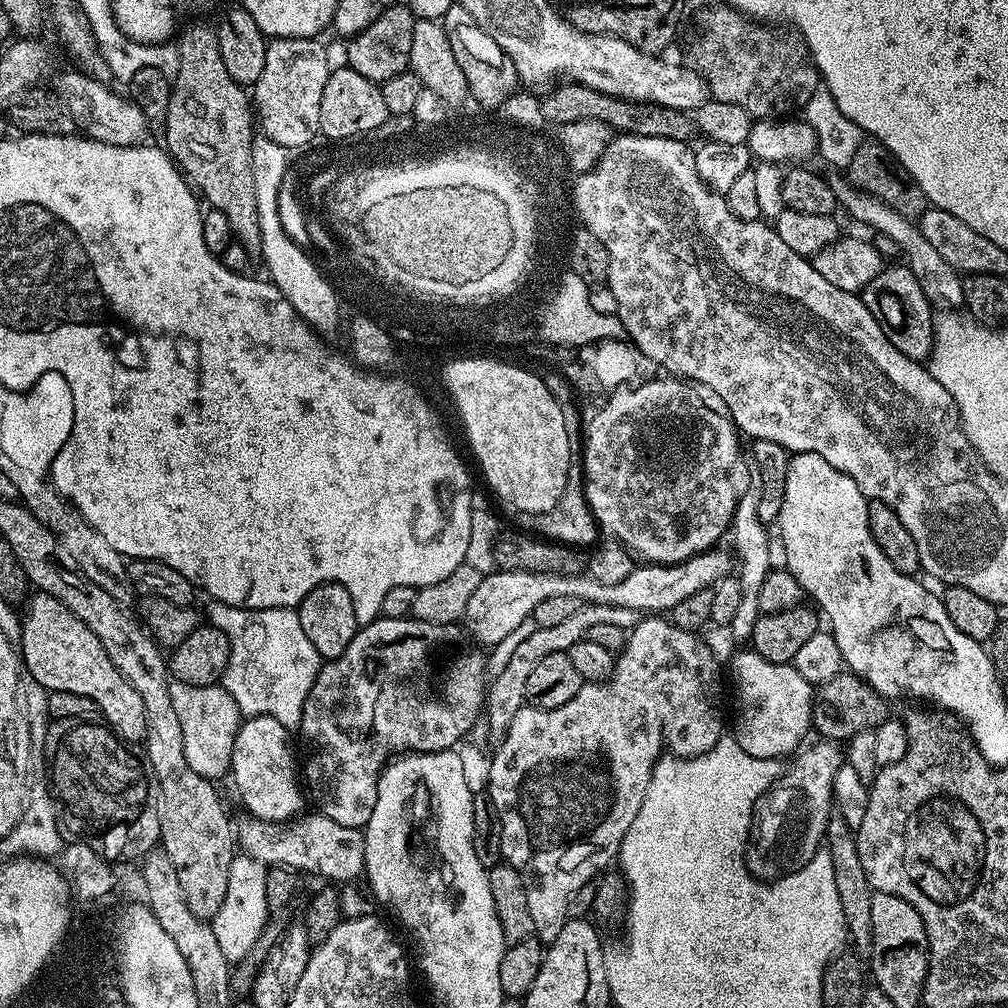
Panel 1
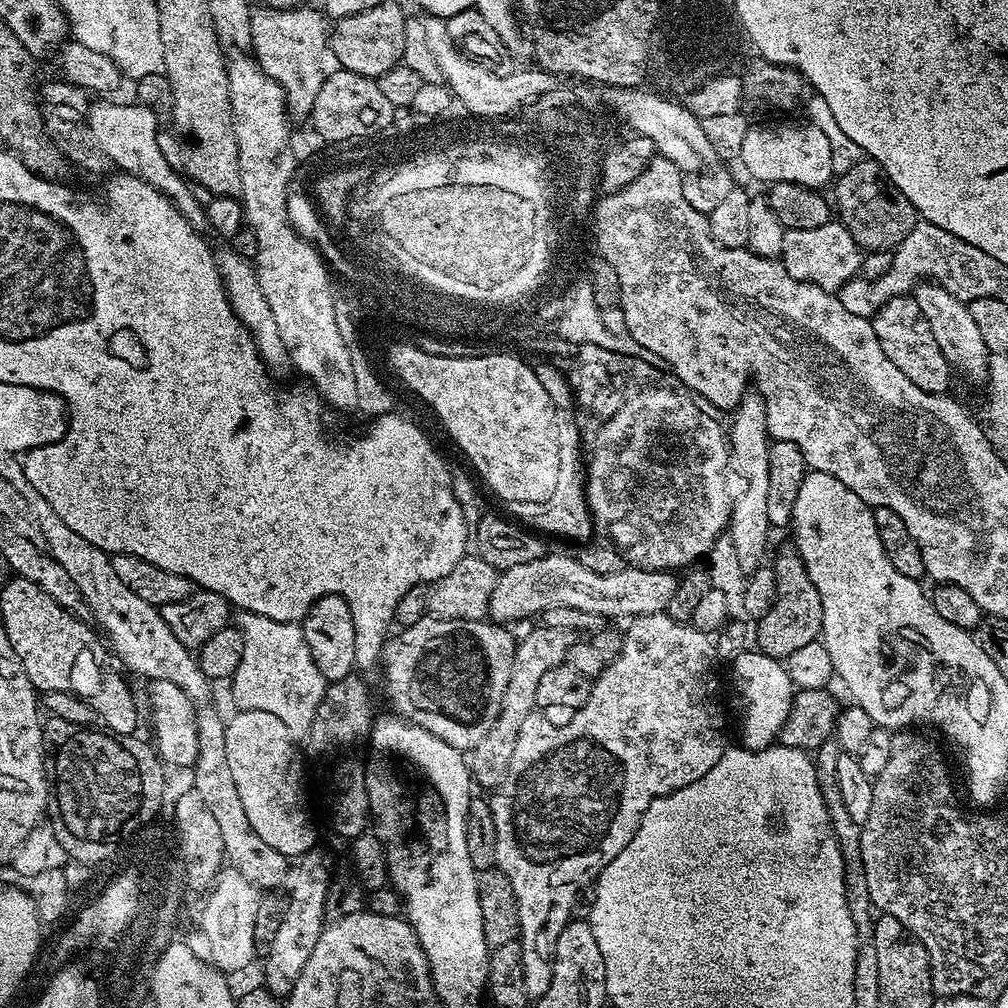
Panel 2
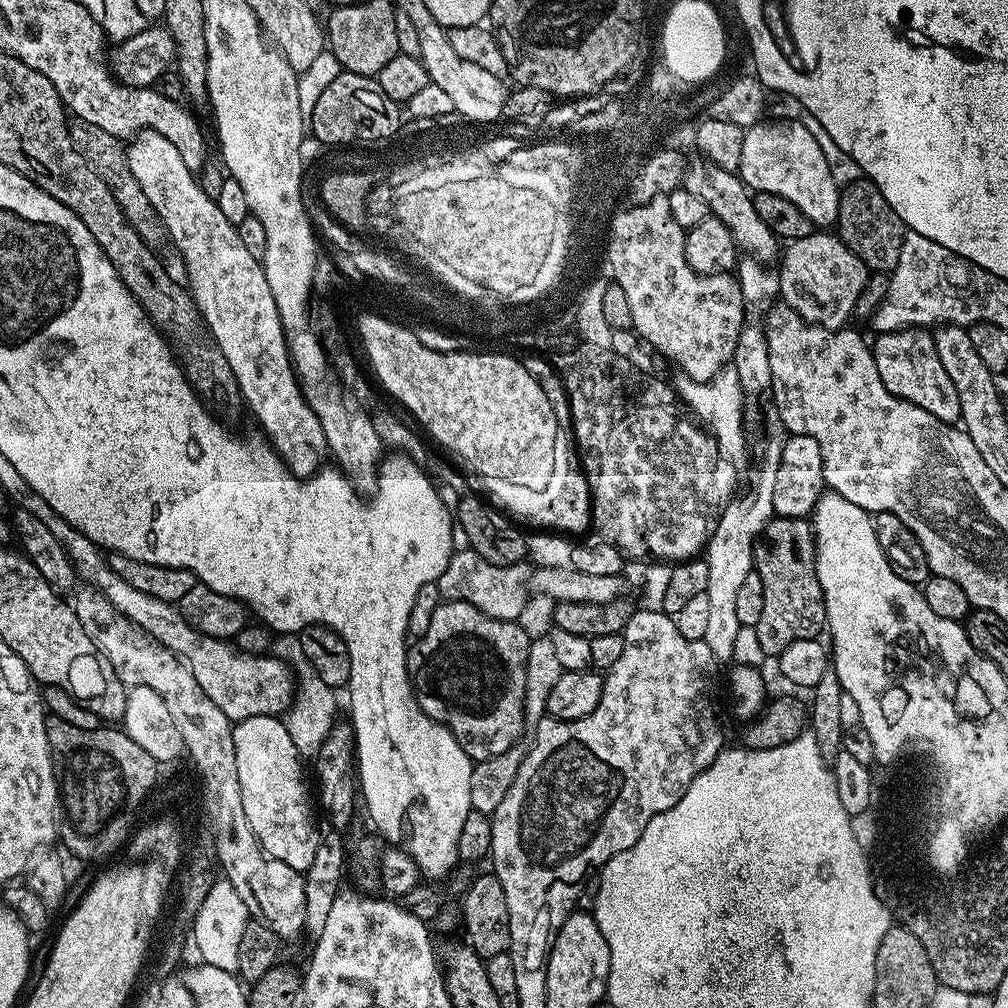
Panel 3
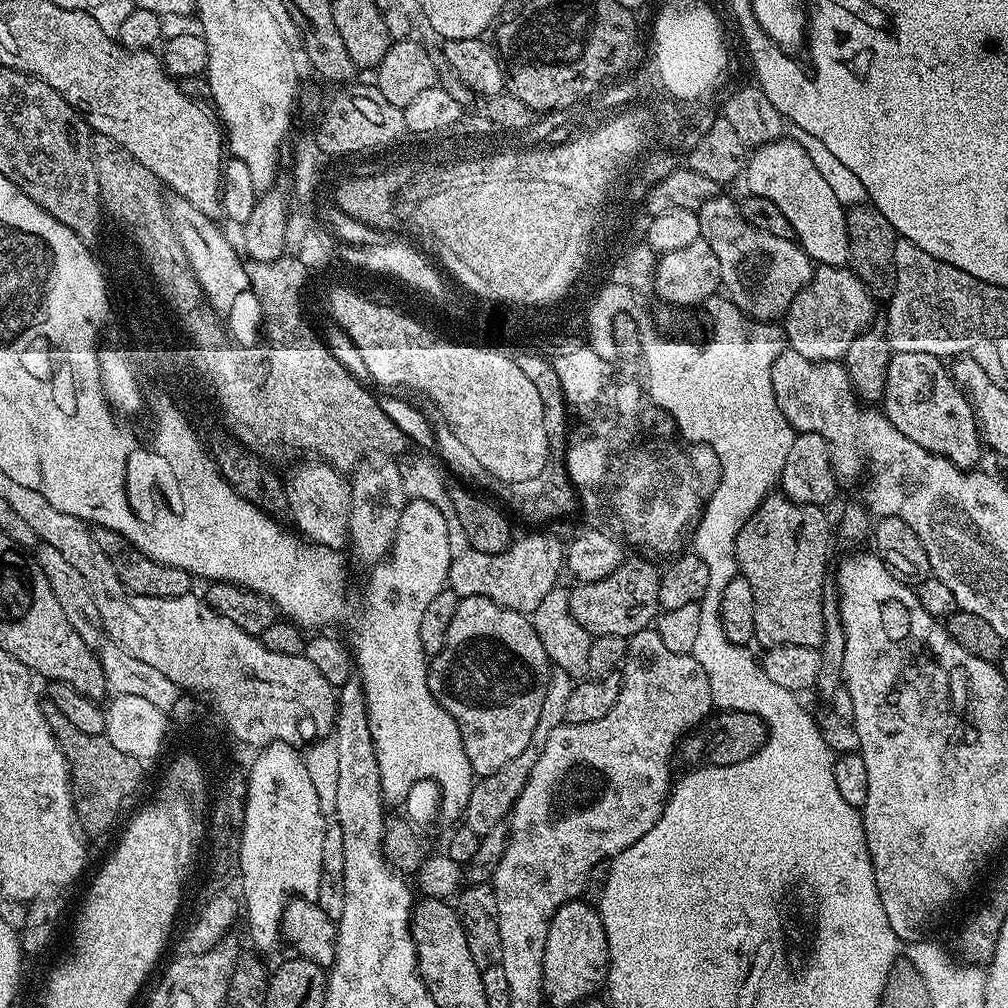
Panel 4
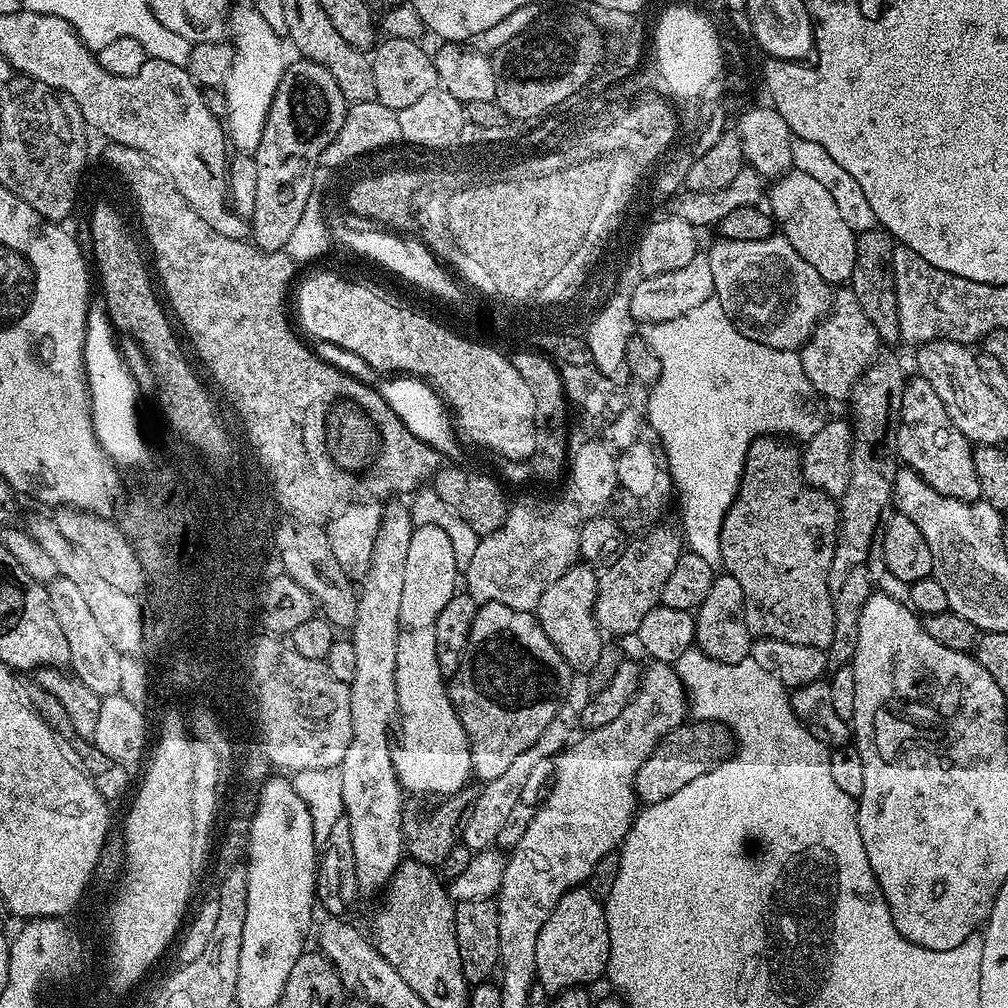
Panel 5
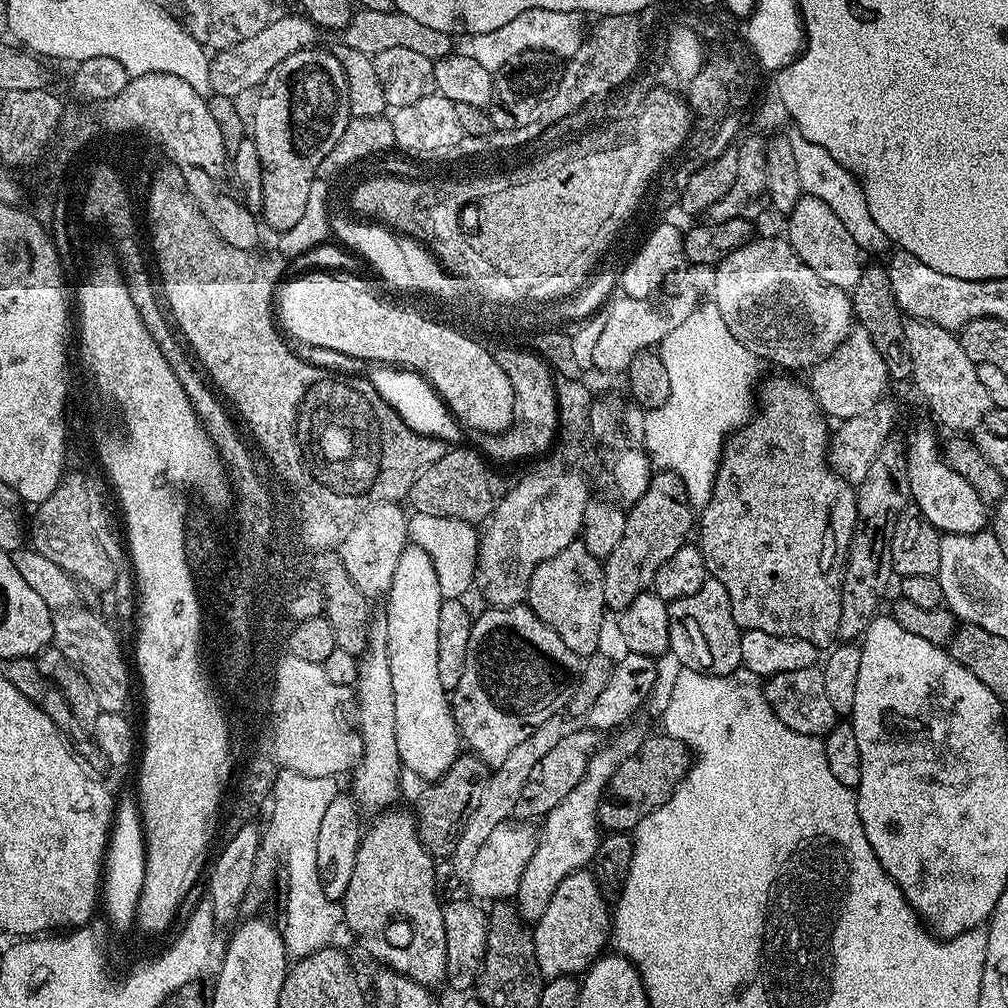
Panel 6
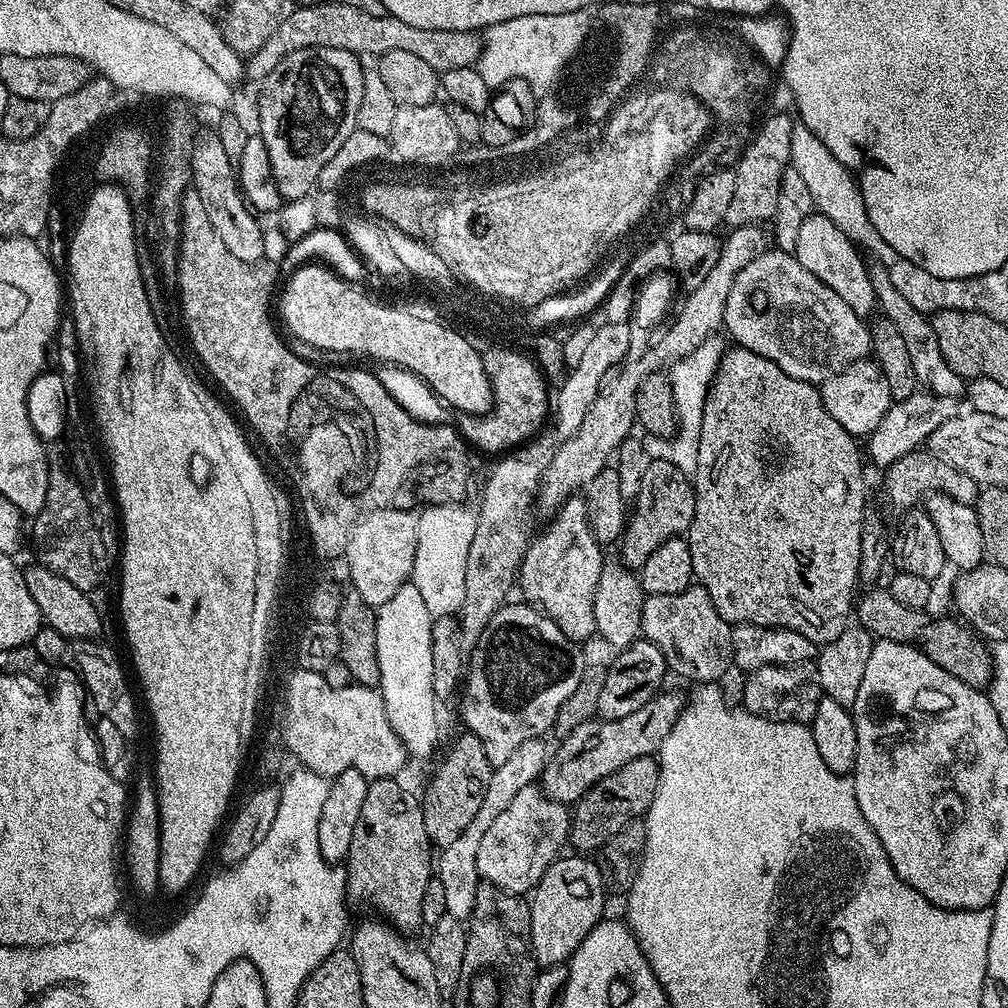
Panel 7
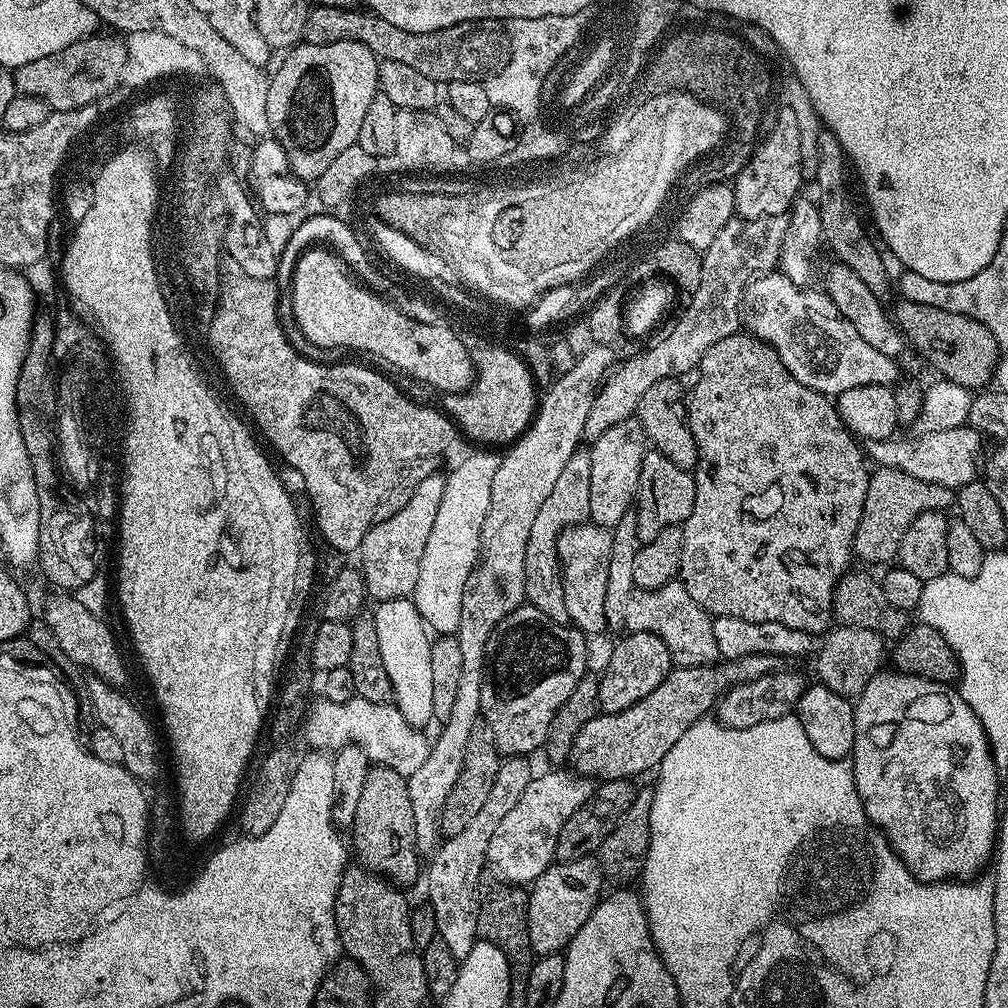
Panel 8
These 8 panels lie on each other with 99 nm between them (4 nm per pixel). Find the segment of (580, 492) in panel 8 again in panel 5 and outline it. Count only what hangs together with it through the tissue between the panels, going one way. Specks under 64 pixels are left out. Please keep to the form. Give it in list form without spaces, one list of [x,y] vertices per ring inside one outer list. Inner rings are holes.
[[[577,562],[562,574],[562,578],[558,578],[558,582],[550,582],[550,586],[546,586],[546,594],[538,598],[538,606],[534,609],[536,620],[542,630],[546,630],[546,638],[554,642],[554,650],[562,654],[573,673],[592,672],[606,643],[594,614],[597,579],[597,573],[587,563]]]

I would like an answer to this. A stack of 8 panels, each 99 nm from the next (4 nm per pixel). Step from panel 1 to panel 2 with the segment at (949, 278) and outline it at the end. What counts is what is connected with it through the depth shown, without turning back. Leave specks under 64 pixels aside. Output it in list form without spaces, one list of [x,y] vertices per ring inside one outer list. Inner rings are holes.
[[[931,282],[917,284],[914,295],[920,307],[920,314],[926,318],[926,322],[930,322],[930,330],[938,342],[938,350],[946,354],[946,362],[952,365],[959,375],[961,372],[966,379],[983,381],[988,375],[990,353],[986,342],[982,342],[978,325],[974,323],[974,318],[970,318],[967,303],[951,296],[941,284]]]

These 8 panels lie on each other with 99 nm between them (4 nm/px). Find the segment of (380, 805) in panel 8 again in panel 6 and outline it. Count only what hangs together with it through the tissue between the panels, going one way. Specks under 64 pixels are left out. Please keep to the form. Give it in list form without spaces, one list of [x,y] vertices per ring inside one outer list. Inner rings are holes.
[[[393,806],[383,813],[384,816],[372,829],[365,831],[360,838],[358,854],[354,858],[354,875],[350,877],[350,886],[346,886],[346,894],[342,901],[342,920],[350,931],[356,935],[356,940],[373,956],[376,960],[384,960],[387,967],[393,968],[404,976],[409,976],[414,982],[423,984],[429,990],[436,990],[439,984],[443,985],[446,980],[446,926],[444,925],[444,909],[442,900],[436,896],[434,888],[434,872],[436,860],[434,859],[428,847],[420,840],[420,829],[416,823],[415,815],[408,812],[401,806]]]

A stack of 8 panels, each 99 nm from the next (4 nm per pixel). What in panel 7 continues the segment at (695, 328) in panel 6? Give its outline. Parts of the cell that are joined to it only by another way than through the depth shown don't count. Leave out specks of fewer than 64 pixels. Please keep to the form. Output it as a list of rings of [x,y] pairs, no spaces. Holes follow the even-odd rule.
[[[713,334],[692,351],[689,356],[683,356],[679,362],[672,365],[670,379],[674,390],[674,406],[676,407],[675,433],[667,438],[662,436],[648,436],[643,441],[646,451],[654,460],[665,460],[678,470],[692,474],[696,471],[698,462],[698,437],[702,426],[702,410],[708,397],[708,391],[712,385],[712,379],[716,377],[716,371],[720,360],[724,357],[726,344],[720,341],[719,335]]]

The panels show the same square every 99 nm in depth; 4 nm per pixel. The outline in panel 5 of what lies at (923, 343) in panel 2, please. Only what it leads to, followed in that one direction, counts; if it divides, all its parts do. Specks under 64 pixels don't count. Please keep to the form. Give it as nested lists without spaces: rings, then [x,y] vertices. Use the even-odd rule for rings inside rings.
[[[913,378],[905,383],[895,447],[899,459],[942,495],[965,502],[981,499],[978,470],[974,468],[972,457],[974,445],[964,437],[962,430],[958,430],[958,426],[954,426],[942,398],[938,398],[938,390],[934,390],[930,382]]]

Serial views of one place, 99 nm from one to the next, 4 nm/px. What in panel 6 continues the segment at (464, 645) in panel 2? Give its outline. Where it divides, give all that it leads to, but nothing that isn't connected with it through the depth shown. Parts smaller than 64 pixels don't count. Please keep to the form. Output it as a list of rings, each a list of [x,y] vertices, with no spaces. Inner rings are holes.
[[[515,604],[513,608],[487,609],[472,621],[470,646],[466,654],[466,670],[462,670],[462,682],[450,693],[452,717],[456,720],[456,731],[465,745],[480,757],[483,764],[495,770],[510,758],[510,750],[518,750],[542,722],[557,715],[565,707],[573,687],[580,681],[582,657],[574,654],[542,618],[533,614],[524,604]]]

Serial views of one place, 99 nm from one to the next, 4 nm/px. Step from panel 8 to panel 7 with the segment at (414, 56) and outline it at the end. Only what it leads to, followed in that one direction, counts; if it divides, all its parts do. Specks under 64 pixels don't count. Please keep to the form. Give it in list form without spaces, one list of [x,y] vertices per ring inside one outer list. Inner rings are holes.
[[[314,2],[305,8],[296,6],[288,13],[288,17],[280,23],[278,30],[270,34],[270,38],[246,60],[246,72],[256,82],[262,82],[272,73],[274,66],[282,62],[290,54],[307,48],[333,48],[334,50],[350,50],[361,58],[378,58],[390,50],[402,50],[422,58],[429,66],[434,66],[438,74],[446,70],[462,70],[473,67],[474,57],[481,37],[476,32],[466,30],[422,30],[418,26],[410,26],[390,15],[375,16],[362,14],[362,10],[354,10],[354,6],[342,6],[338,2],[320,4]]]

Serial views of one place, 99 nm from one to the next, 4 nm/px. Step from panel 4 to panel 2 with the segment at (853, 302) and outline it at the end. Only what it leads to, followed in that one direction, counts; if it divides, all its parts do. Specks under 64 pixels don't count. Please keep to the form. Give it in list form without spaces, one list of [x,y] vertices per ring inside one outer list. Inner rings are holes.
[[[839,222],[813,226],[810,230],[787,229],[778,256],[790,278],[810,282],[830,293],[835,293],[843,287],[862,268],[862,249],[854,242],[846,225]]]

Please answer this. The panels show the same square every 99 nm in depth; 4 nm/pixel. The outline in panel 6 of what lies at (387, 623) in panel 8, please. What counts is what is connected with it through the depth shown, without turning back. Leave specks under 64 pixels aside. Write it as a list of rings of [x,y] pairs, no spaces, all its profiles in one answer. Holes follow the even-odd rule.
[[[409,543],[398,560],[398,570],[394,570],[392,586],[386,595],[388,601],[388,657],[390,674],[394,682],[394,710],[396,711],[396,741],[400,763],[424,782],[435,782],[450,770],[462,752],[462,741],[456,731],[456,720],[452,717],[449,693],[444,691],[438,679],[438,610],[441,602],[438,574],[434,572],[434,562],[426,550]]]

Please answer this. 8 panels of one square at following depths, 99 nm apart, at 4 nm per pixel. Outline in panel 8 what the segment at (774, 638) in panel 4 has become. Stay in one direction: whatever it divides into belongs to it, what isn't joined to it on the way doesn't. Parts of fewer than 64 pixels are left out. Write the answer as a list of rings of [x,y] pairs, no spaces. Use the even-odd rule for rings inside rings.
[[[741,330],[730,338],[722,338],[722,342],[714,342],[714,346],[710,346],[710,350],[702,354],[698,365],[699,372],[696,385],[690,388],[686,396],[688,426],[698,446],[700,459],[694,469],[694,510],[690,510],[690,518],[686,518],[682,525],[682,562],[678,579],[686,586],[686,594],[690,594],[690,598],[694,598],[694,602],[698,602],[698,606],[702,606],[713,617],[729,616],[742,618],[746,622],[782,622],[782,626],[790,626],[794,630],[813,634],[827,633],[834,620],[832,595],[836,583],[849,571],[851,564],[848,563],[853,563],[854,560],[852,543],[858,530],[858,522],[862,518],[862,506],[866,502],[870,475],[865,453],[857,437],[840,421],[835,403],[821,392],[810,390],[810,386],[802,386],[802,382],[798,382],[798,378],[794,378],[794,374],[790,374],[790,370],[782,366],[776,351],[747,331]]]

